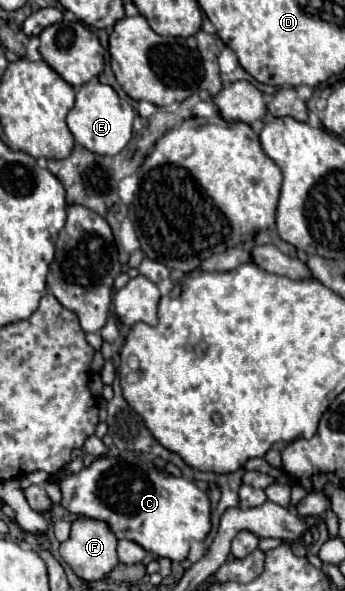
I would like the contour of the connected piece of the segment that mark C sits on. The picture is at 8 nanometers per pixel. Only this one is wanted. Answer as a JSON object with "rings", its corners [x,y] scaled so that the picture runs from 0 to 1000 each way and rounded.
{"rings":[[[301,772],[255,792],[168,816],[180,856],[203,870],[284,876],[319,887],[342,910],[406,920],[423,934],[528,951],[557,914],[591,914],[614,893],[609,843],[557,812],[458,795],[406,772]]]}

